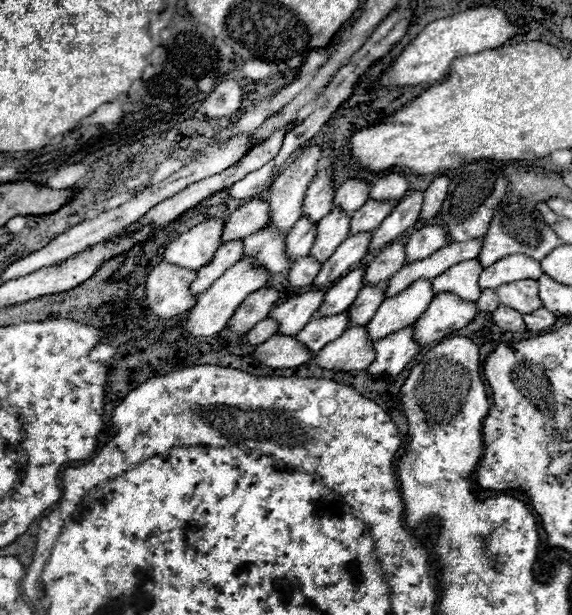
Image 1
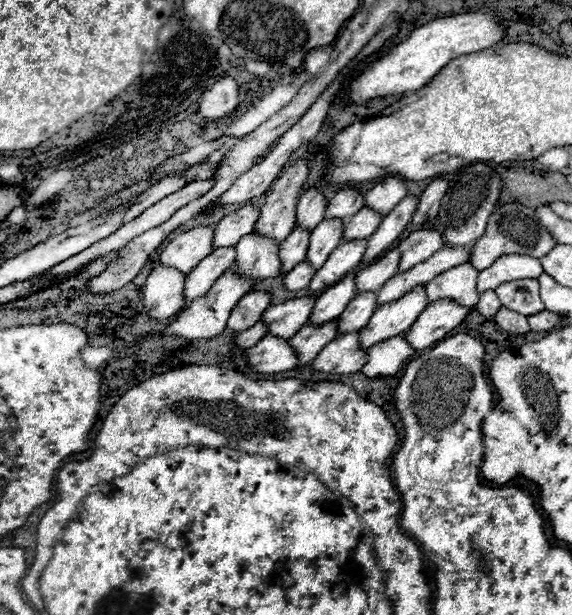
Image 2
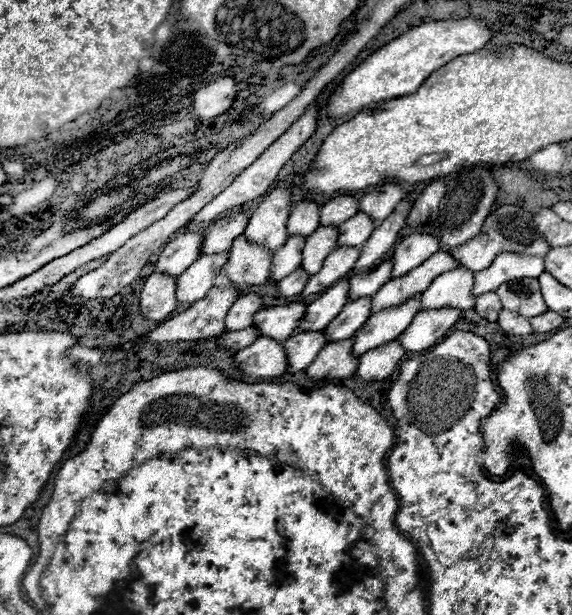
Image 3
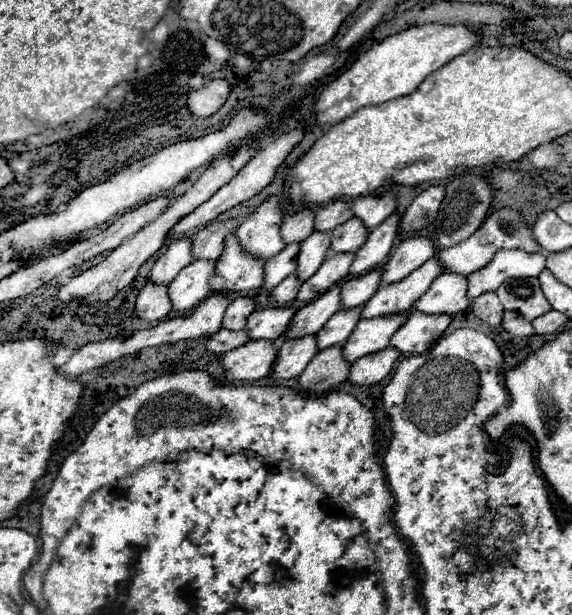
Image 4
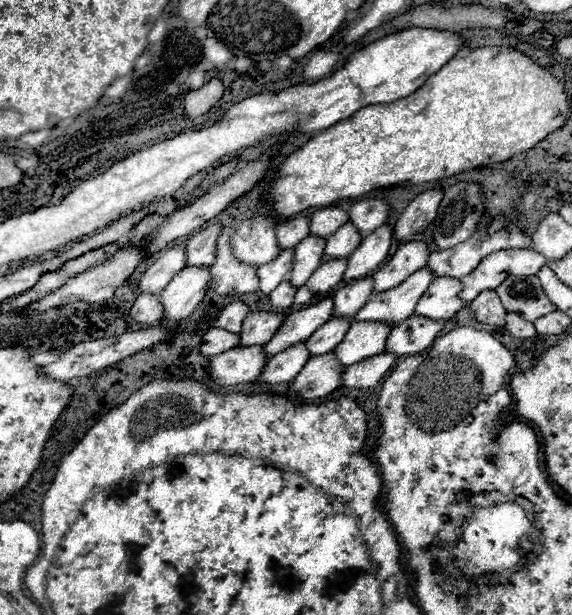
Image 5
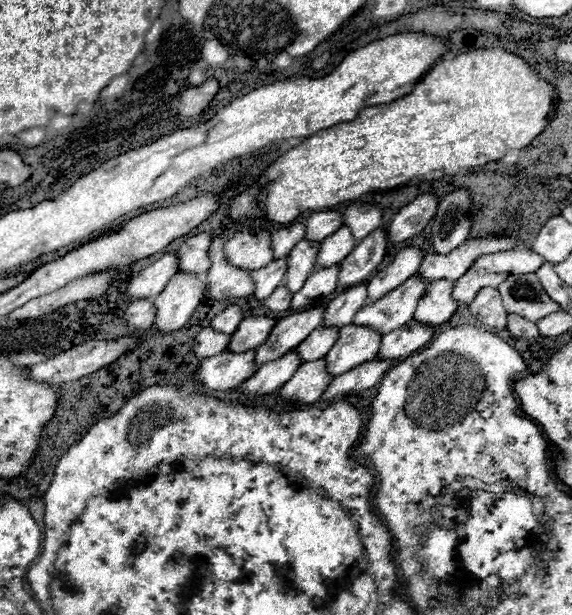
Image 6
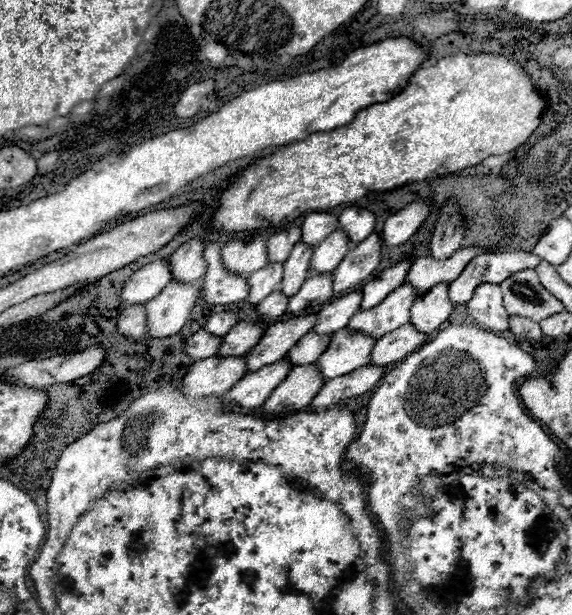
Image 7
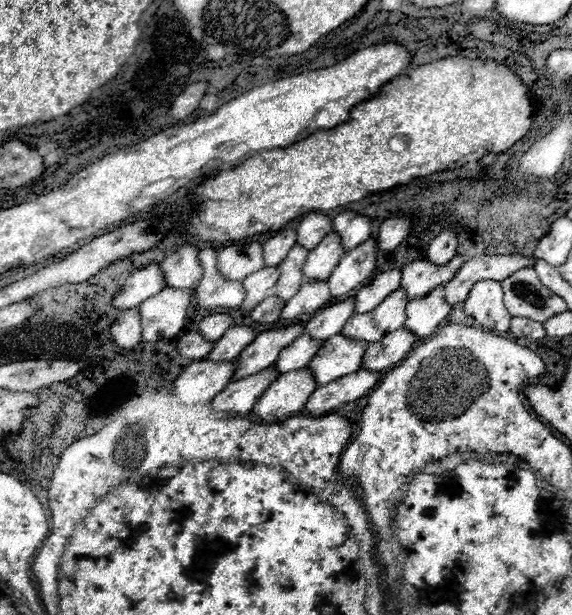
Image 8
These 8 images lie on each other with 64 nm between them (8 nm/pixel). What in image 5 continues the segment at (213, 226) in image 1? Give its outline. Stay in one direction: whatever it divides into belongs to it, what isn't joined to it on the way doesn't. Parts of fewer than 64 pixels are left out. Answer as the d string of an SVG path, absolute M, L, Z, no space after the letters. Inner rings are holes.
M176 244L174 248L162 252L162 256L138 278L136 282L138 292L152 292L152 294L162 292L184 266L186 266L184 246Z

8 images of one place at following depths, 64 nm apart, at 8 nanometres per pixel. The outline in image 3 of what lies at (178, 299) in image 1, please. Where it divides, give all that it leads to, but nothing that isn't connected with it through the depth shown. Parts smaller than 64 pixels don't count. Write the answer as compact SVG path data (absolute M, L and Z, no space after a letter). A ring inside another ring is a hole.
M152 272L140 294L140 310L148 320L162 322L176 308L176 282L178 276L162 276L162 272Z

